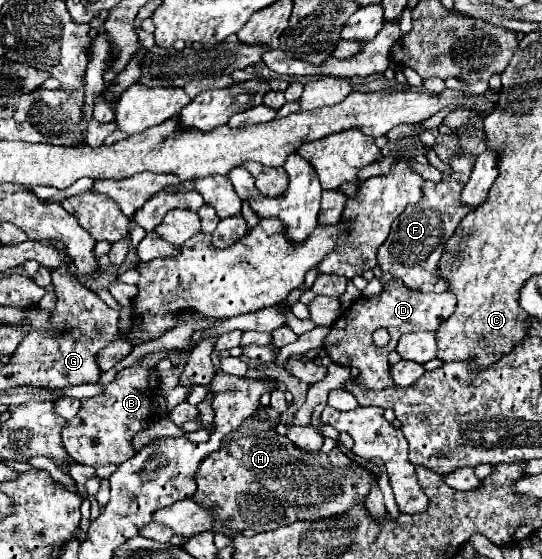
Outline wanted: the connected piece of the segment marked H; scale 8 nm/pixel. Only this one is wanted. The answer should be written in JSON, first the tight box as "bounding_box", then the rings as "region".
{"bounding_box":[192,430,376,532],"region":[[[266,430],[254,436],[234,440],[230,446],[210,454],[198,468],[198,490],[192,496],[192,500],[208,508],[232,532],[242,532],[246,528],[252,528],[256,532],[268,532],[292,524],[296,520],[330,518],[346,512],[352,504],[366,502],[374,478],[376,474],[370,474],[366,468],[352,462],[346,454],[342,454],[336,448],[332,450],[332,456],[322,452],[304,452],[296,448],[286,436],[280,436],[276,430]]]}

